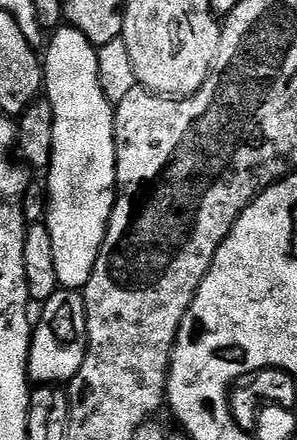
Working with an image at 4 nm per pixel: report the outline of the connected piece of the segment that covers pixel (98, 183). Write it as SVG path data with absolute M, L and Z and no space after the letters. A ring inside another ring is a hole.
M64 25L50 36L42 56L43 82L45 84L45 98L51 102L53 109L53 153L51 154L51 165L46 168L45 182L47 184L47 217L46 225L49 229L49 237L53 237L53 265L57 265L57 281L60 288L68 291L79 291L87 286L89 277L93 277L93 269L97 265L97 257L101 253L101 245L107 236L107 222L111 219L111 211L115 208L116 181L115 181L115 107L106 99L102 92L99 80L98 50L75 27Z

